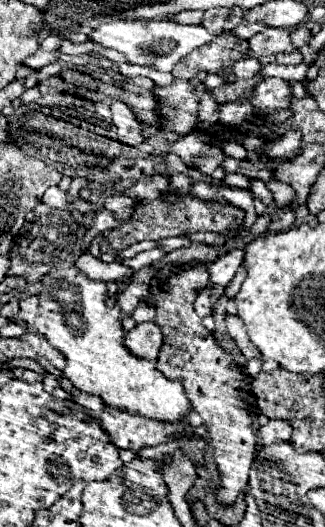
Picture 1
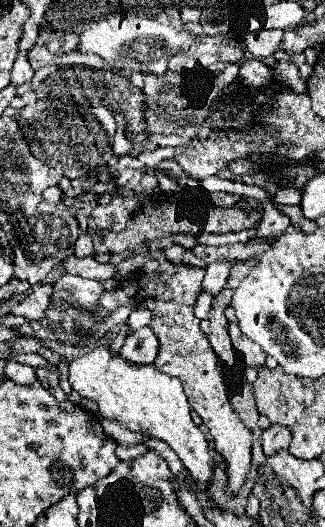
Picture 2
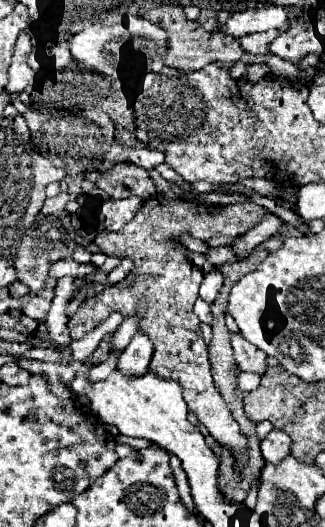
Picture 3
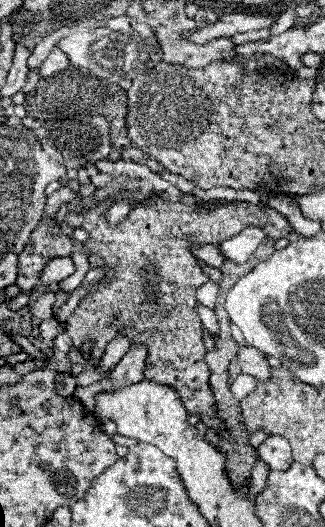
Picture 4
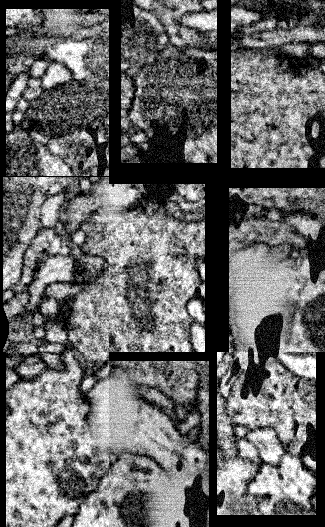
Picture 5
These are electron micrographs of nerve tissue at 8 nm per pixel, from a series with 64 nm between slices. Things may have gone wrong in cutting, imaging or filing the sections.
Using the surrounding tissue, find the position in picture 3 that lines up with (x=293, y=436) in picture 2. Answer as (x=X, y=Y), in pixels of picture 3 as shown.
(x=293, y=436)

